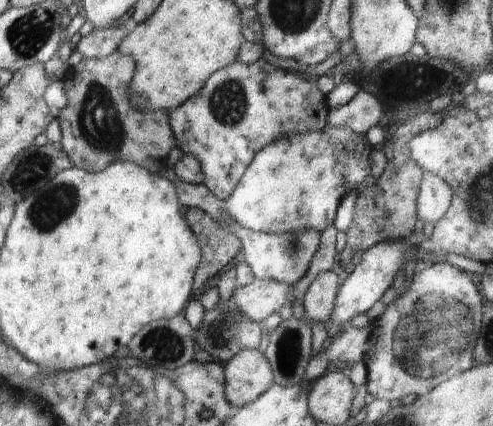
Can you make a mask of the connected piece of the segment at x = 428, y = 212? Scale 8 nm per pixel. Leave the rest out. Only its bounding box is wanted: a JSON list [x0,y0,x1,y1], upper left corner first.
[417,172,451,225]

